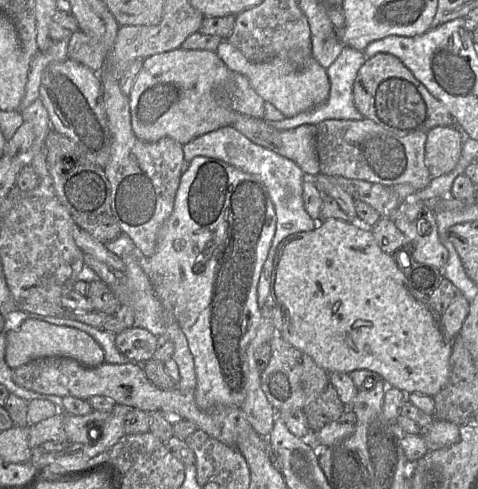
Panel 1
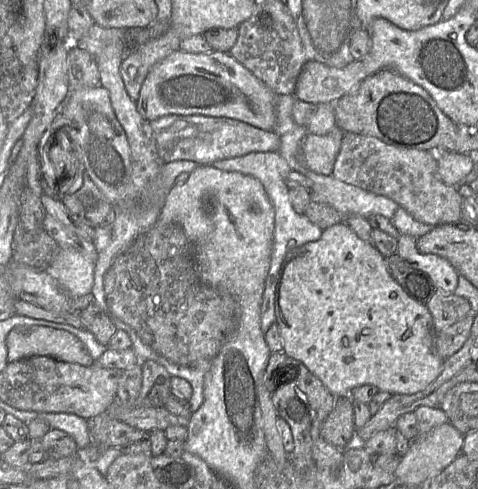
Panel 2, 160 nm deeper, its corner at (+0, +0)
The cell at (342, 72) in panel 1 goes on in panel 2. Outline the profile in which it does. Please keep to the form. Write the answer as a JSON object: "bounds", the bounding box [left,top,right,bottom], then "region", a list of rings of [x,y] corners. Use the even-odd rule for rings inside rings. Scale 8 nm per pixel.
{"bounds":[149,115,281,165],"region":[[[166,115],[149,122],[160,160],[170,163],[190,160],[204,165],[251,152],[278,151],[281,137],[274,130],[263,130],[242,121],[202,115]]]}

